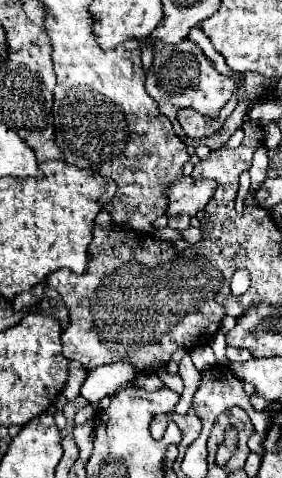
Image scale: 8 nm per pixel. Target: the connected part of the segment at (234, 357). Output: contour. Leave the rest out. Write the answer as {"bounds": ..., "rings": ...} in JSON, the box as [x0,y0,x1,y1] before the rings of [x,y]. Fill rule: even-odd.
{"bounds":[226,346,252,362],"rings":[[[228,346],[226,356],[230,362],[246,362],[252,358],[252,354],[246,348],[232,348],[232,346]]]}

